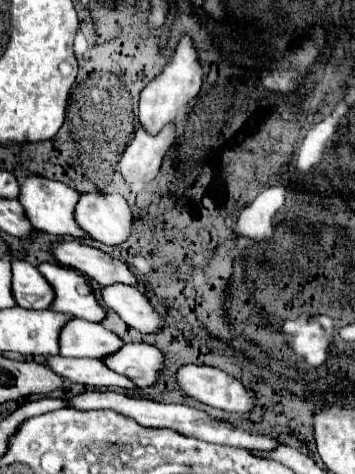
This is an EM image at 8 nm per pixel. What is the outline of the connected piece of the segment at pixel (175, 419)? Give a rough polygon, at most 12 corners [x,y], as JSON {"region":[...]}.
{"region":[[116,392],[66,398],[76,410],[114,410],[140,426],[172,428],[212,444],[268,450],[254,436],[206,412]]}

